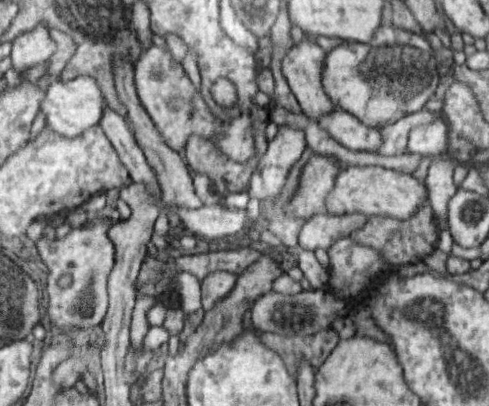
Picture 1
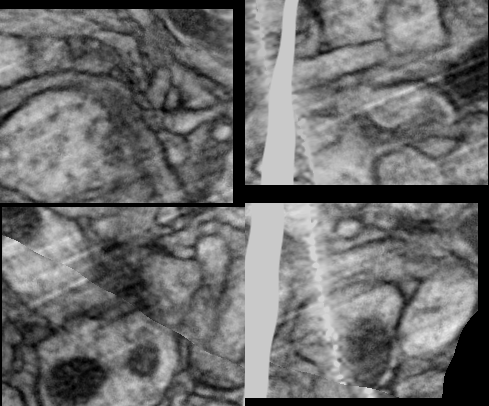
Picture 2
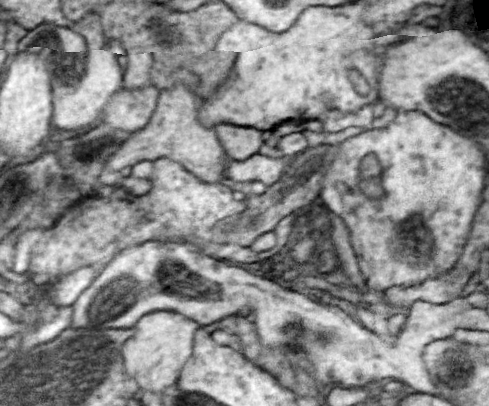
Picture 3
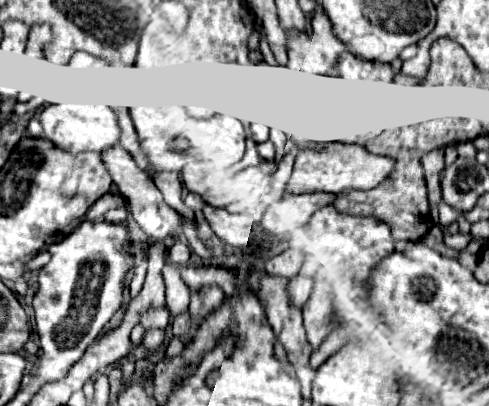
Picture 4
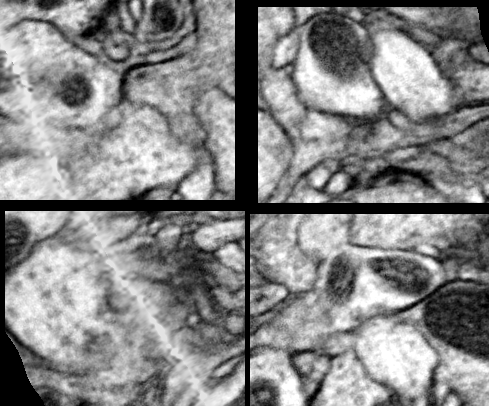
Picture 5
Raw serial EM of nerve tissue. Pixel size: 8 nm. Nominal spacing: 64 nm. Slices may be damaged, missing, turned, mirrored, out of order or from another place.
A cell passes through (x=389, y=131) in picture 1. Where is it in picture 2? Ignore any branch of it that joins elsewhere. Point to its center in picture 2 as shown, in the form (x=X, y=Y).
(x=315, y=354)

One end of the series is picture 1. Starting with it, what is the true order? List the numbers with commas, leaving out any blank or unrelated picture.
1, 2, 4, 5, 3

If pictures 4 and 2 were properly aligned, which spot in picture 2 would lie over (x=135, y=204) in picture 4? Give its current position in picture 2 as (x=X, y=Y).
(x=302, y=62)

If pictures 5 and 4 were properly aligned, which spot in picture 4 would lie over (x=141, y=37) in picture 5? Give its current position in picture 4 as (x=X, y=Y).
(x=457, y=205)

